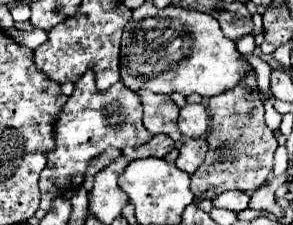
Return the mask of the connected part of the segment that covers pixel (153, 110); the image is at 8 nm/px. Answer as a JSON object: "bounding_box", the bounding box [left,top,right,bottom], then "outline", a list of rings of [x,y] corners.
{"bounding_box":[138,90,182,140],"outline":[[[138,90],[144,108],[144,126],[152,134],[168,134],[172,140],[180,140],[182,134],[176,126],[178,106],[166,94],[154,94],[150,90]]]}

